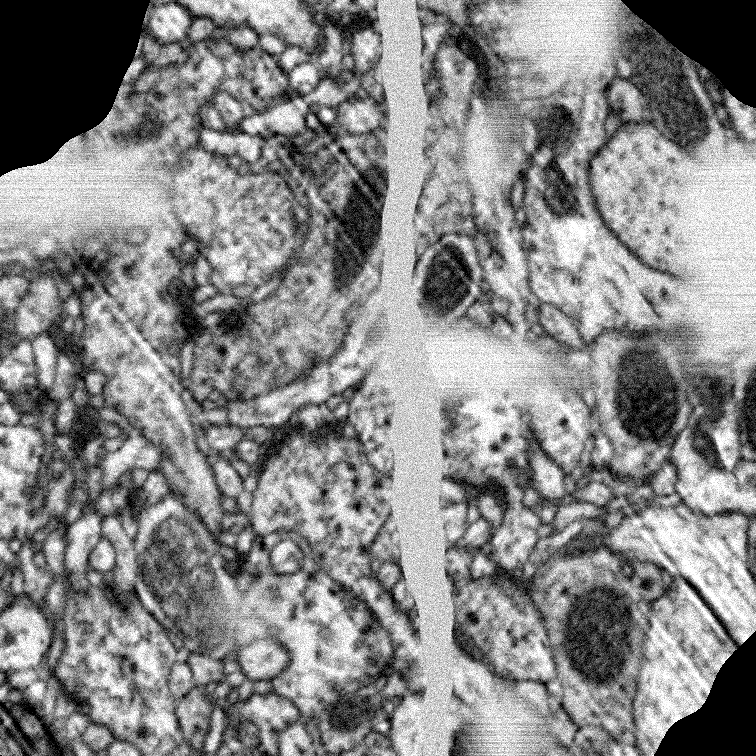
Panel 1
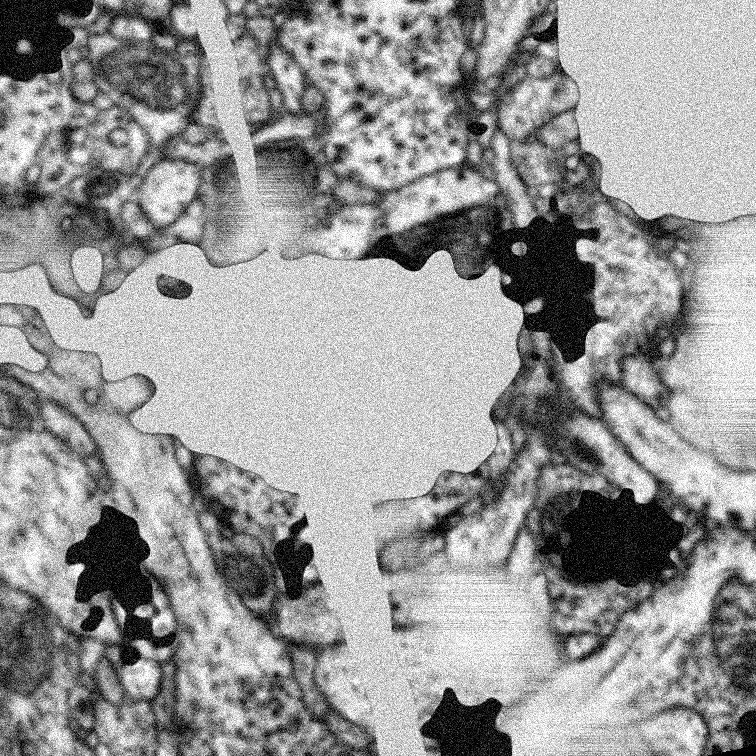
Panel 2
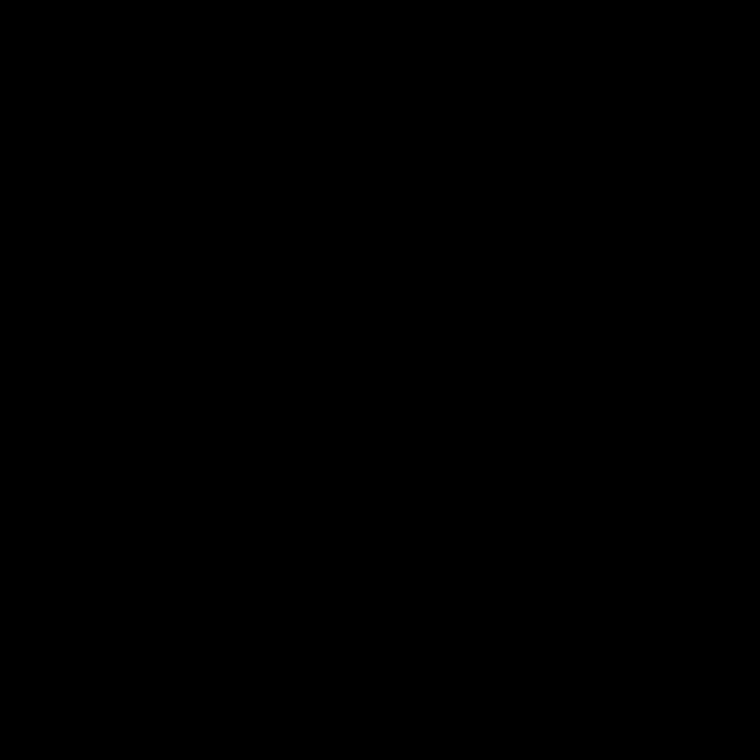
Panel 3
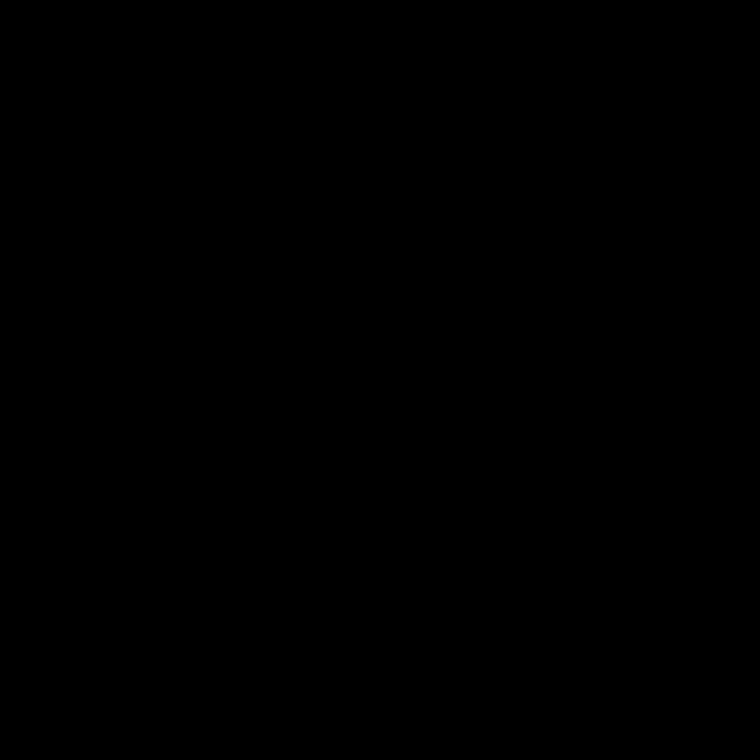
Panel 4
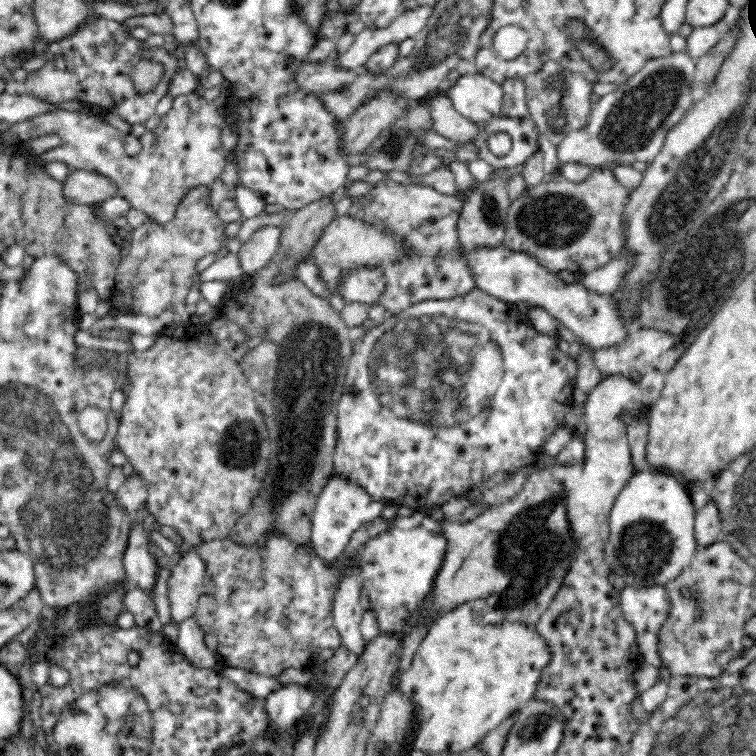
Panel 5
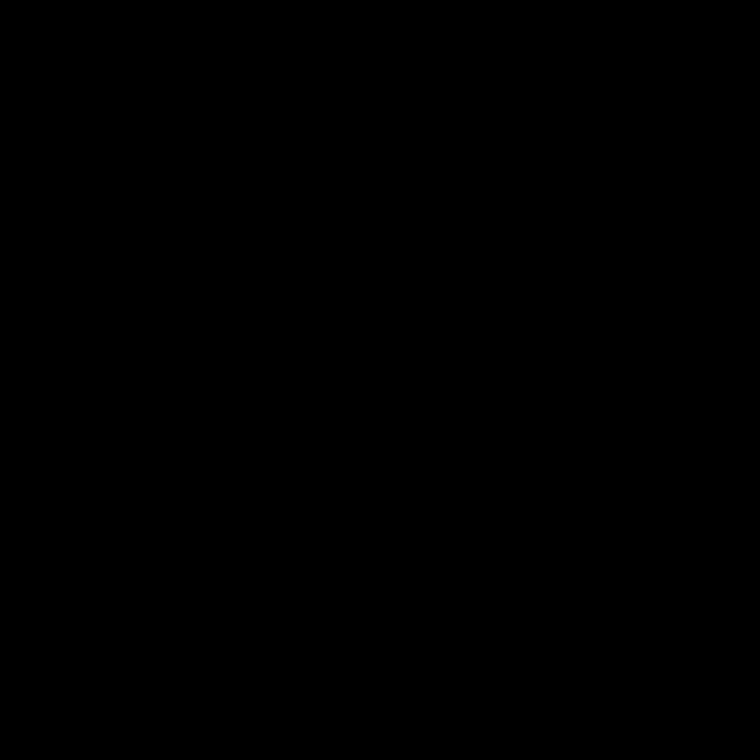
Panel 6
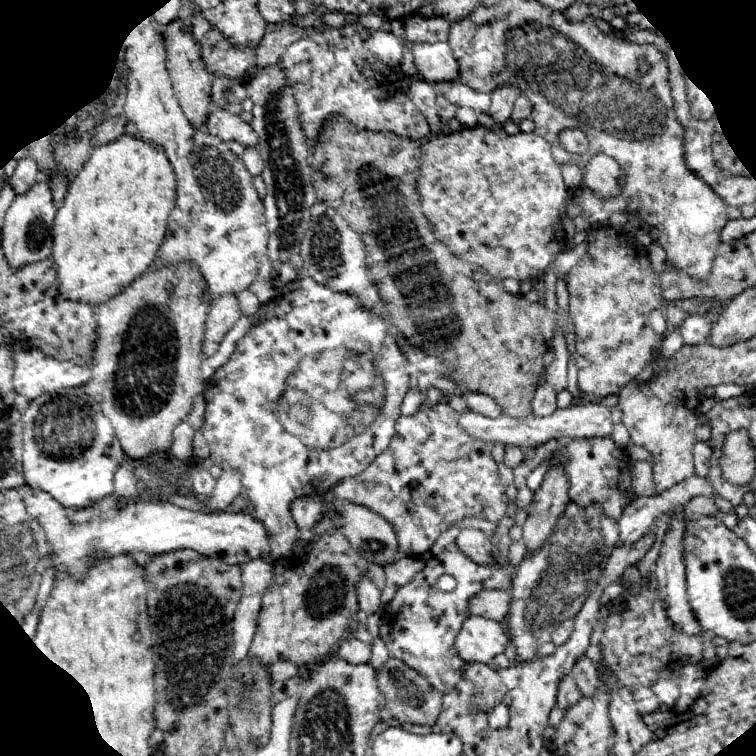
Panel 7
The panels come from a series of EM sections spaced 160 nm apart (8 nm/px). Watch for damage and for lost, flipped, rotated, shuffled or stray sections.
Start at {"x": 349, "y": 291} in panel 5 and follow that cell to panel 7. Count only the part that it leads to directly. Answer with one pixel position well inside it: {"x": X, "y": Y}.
{"x": 585, "y": 420}

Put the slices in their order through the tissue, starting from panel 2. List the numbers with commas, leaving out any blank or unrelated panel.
2, 5, 7, 1

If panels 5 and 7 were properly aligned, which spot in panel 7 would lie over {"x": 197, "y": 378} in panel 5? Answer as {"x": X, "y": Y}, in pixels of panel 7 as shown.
{"x": 517, "y": 249}

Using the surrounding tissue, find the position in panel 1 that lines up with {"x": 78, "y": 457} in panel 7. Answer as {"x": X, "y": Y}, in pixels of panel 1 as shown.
{"x": 705, "y": 462}

